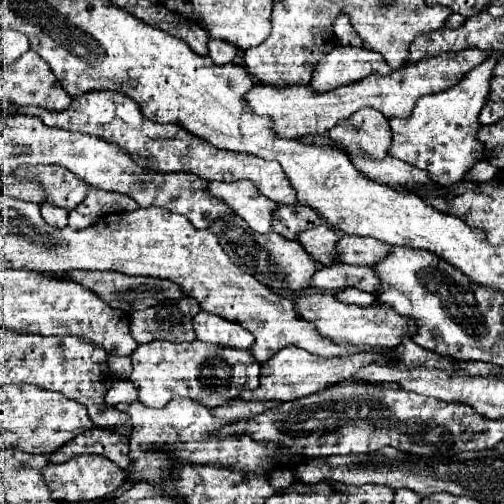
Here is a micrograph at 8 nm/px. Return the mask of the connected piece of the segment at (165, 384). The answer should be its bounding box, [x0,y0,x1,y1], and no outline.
[131,340,259,408]

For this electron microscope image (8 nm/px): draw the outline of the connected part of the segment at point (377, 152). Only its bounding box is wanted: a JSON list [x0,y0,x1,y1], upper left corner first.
[327,110,391,160]

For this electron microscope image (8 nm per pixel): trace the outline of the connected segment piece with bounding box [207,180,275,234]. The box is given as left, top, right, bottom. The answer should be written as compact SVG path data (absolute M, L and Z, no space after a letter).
M249 180L207 182L207 194L227 204L255 232L265 234L271 230L271 210L275 208L275 202L259 194L253 182Z

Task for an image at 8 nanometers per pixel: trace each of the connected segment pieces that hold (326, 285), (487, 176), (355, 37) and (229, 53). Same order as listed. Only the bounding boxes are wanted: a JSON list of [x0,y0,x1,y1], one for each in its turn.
[[311,264,379,294],[465,160,499,184],[333,12,363,46],[209,40,237,64]]

